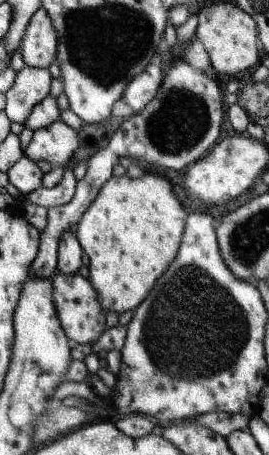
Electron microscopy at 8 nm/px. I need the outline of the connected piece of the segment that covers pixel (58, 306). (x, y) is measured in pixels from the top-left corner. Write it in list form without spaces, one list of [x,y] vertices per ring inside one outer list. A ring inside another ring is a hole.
[[[55,272],[51,277],[52,302],[54,312],[59,320],[61,329],[72,345],[78,343],[93,344],[97,340],[97,347],[106,349],[120,349],[124,345],[127,328],[117,324],[105,327],[105,312],[96,296],[95,288],[89,285],[87,278],[73,275],[63,275]]]

